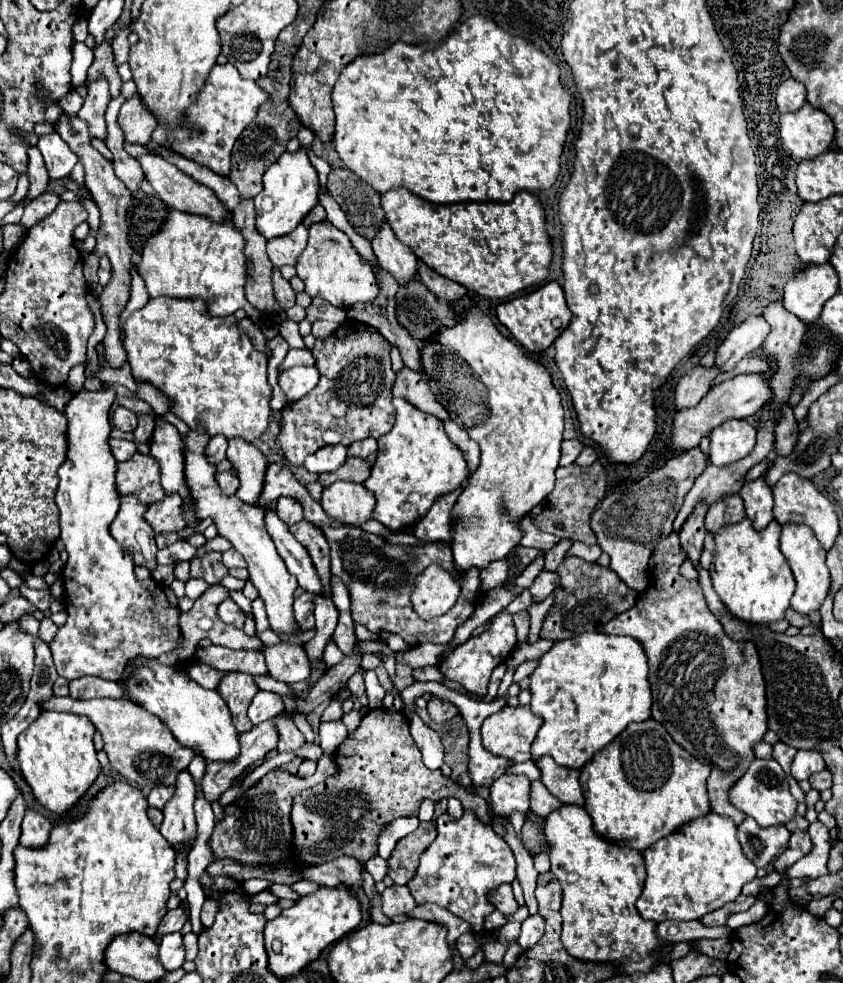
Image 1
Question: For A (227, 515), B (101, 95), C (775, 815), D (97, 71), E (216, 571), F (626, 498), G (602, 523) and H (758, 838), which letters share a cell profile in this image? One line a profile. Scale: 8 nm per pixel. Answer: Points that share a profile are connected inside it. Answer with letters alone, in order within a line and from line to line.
A
B
C
D
E
F G
H

